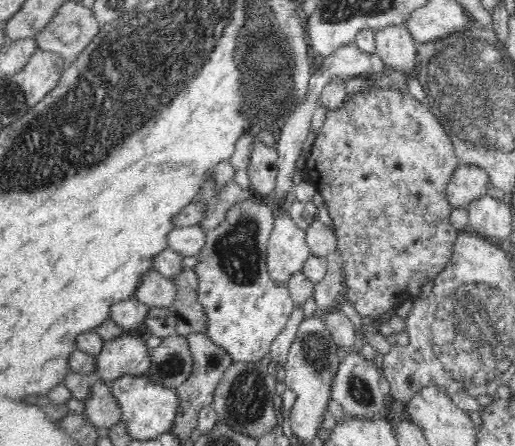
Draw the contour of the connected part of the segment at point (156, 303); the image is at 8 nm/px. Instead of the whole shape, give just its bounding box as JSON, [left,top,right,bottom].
[135,270,179,309]

